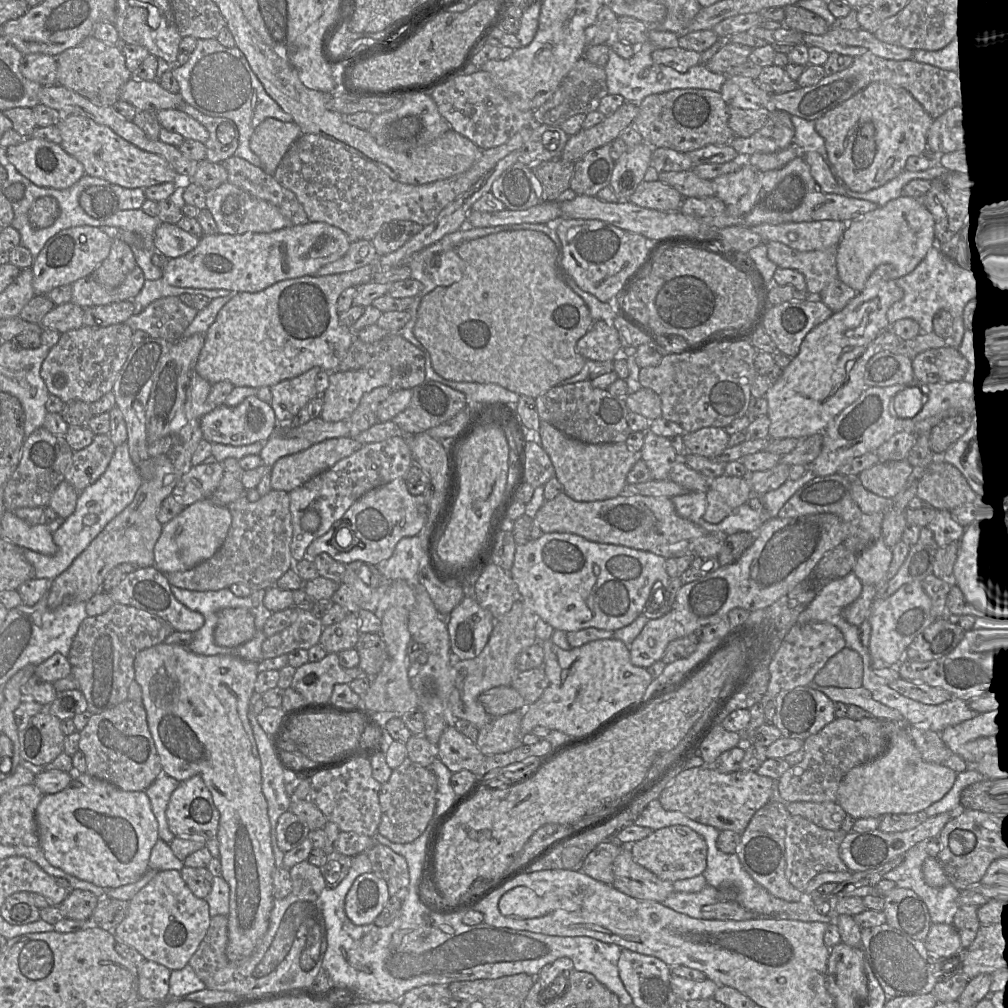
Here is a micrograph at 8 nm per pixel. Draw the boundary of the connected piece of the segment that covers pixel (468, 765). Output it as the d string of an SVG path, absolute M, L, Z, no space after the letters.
M452 724L440 736L437 757L455 773L461 770L475 772L486 756Z

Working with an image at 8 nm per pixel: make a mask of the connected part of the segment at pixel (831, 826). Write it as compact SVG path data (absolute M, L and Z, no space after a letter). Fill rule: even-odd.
M832 801L786 803L791 816L804 817L827 830L839 830L847 815L843 808Z

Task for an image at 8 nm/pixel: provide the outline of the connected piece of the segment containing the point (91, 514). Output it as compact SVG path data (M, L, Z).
M124 443L116 447L105 472L98 480L79 493L75 511L52 533L57 552L48 556L23 549L25 558L34 568L35 578L52 581L63 573L105 526L132 502L142 481L139 470L130 457L128 444Z

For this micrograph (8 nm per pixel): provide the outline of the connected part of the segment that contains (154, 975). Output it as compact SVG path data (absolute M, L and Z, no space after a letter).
M145 960L138 968L138 995L146 1000L167 1000L171 970L153 961Z

